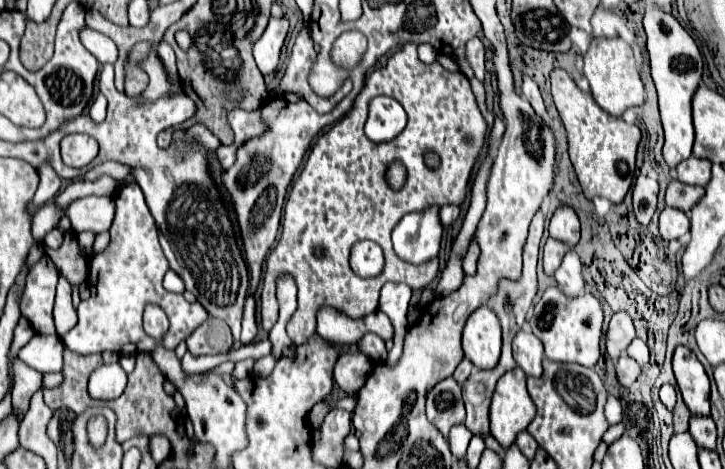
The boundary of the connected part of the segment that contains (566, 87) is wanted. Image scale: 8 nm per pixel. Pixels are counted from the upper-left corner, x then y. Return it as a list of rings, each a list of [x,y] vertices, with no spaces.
[[[563,69],[551,73],[551,93],[567,131],[569,157],[585,197],[605,197],[611,203],[621,203],[633,183],[635,153],[641,139],[639,127],[627,125],[623,119],[605,113],[591,97],[590,87],[589,91],[581,91]]]

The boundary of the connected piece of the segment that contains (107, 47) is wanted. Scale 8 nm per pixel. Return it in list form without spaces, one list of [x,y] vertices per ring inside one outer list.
[[[83,27],[83,31],[79,33],[79,39],[85,45],[85,49],[95,55],[99,63],[115,63],[117,61],[115,43],[109,37],[105,37],[103,33],[93,31],[89,27]]]

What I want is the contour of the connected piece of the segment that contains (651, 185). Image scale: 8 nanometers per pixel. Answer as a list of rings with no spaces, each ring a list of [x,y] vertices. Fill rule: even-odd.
[[[639,175],[633,185],[633,211],[641,225],[649,225],[653,213],[657,211],[657,179]]]

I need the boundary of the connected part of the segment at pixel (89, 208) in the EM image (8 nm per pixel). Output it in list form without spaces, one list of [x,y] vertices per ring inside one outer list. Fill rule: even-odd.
[[[87,195],[69,205],[67,217],[71,221],[71,229],[91,231],[95,235],[109,231],[115,217],[115,201],[107,195]]]

